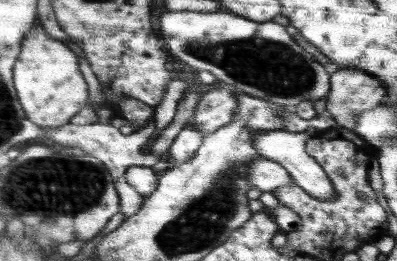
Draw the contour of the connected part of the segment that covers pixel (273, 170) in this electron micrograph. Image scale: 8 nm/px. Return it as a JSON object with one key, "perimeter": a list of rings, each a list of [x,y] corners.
{"perimeter":[[[262,157],[251,162],[248,173],[252,188],[258,188],[262,192],[274,192],[293,183],[288,170],[282,164]]]}

